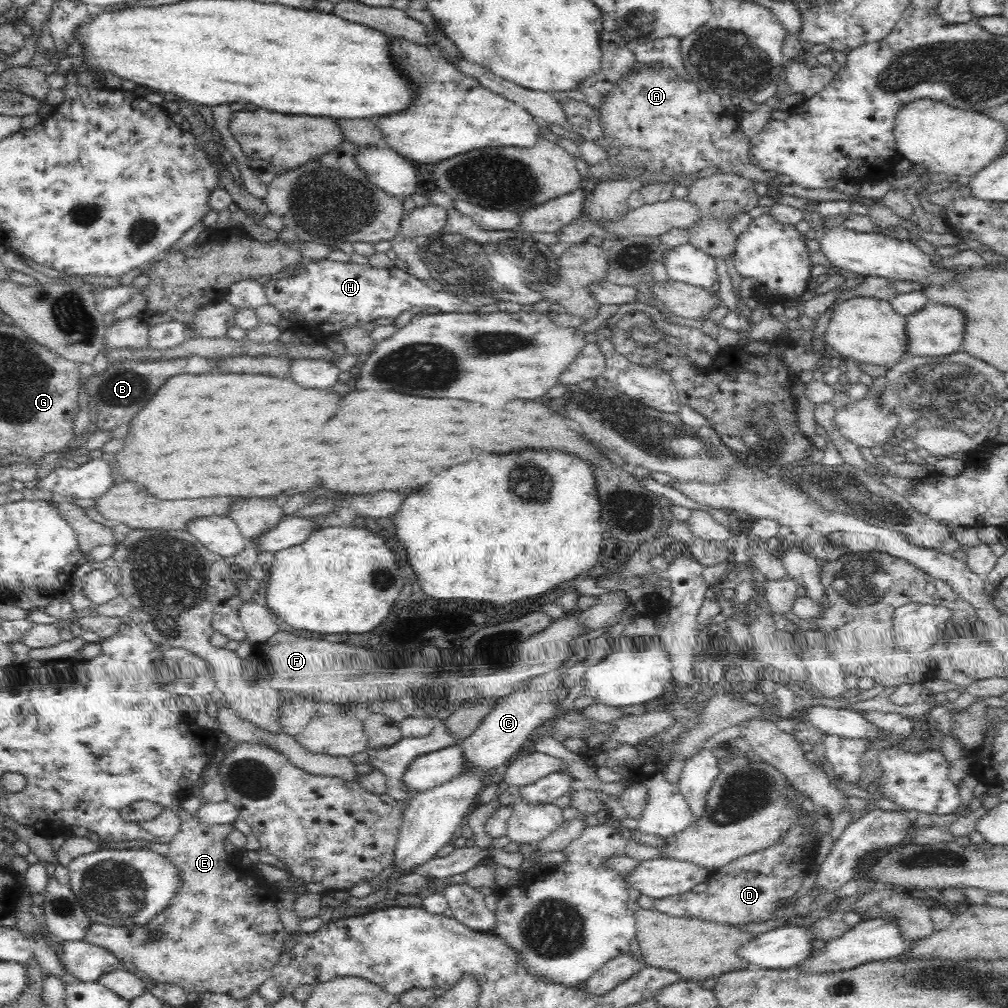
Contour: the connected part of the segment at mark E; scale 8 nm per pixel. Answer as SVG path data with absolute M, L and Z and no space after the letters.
M183 809L178 811L178 816L182 825L180 832L169 843L167 858L180 871L182 886L172 898L169 908L152 918L145 927L132 929L90 924L82 940L110 951L116 958L131 960L138 972L141 971L156 983L178 985L186 993L208 991L242 1000L271 976L272 968L280 960L278 956L282 942L286 940L286 931L278 919L275 904L262 904L260 894L264 890L264 880L250 878L250 867L241 865L240 853L228 856L224 851L224 841L233 831L232 824L201 824L193 820L190 811Z

